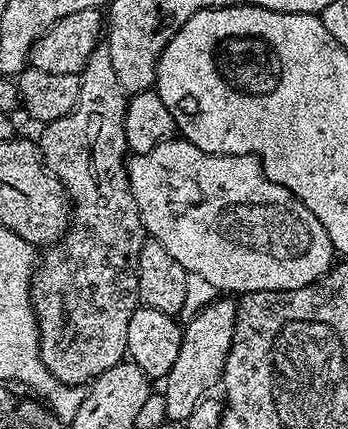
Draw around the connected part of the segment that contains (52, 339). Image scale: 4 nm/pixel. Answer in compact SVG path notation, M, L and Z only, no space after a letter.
M100 45L89 53L89 61L85 61L79 81L81 93L79 100L73 110L68 115L61 117L57 121L46 124L42 128L37 146L39 156L43 158L43 163L48 171L57 177L57 181L67 191L68 200L73 204L71 212L71 222L69 230L63 234L58 243L51 244L42 252L37 266L31 276L31 306L35 309L35 320L39 326L39 348L41 349L41 361L45 361L45 369L53 373L57 381L67 384L68 387L78 387L80 385L90 384L101 373L113 369L113 365L124 362L127 355L127 338L129 337L129 317L133 317L136 307L140 306L139 301L139 258L141 249L147 242L149 236L147 230L143 227L141 213L137 209L137 201L133 201L133 193L129 185L127 176L127 165L129 162L129 152L127 149L127 138L125 137L125 113L127 112L127 100L129 98L124 91L121 81L117 81L117 73L113 70L113 57L109 57L109 49L106 45Z

